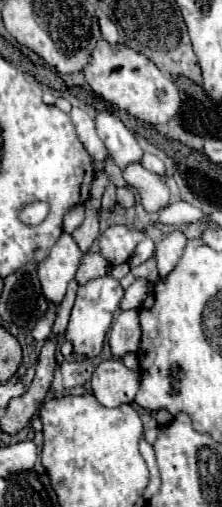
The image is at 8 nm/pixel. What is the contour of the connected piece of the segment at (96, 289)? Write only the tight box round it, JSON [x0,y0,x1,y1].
[65,275,123,359]

